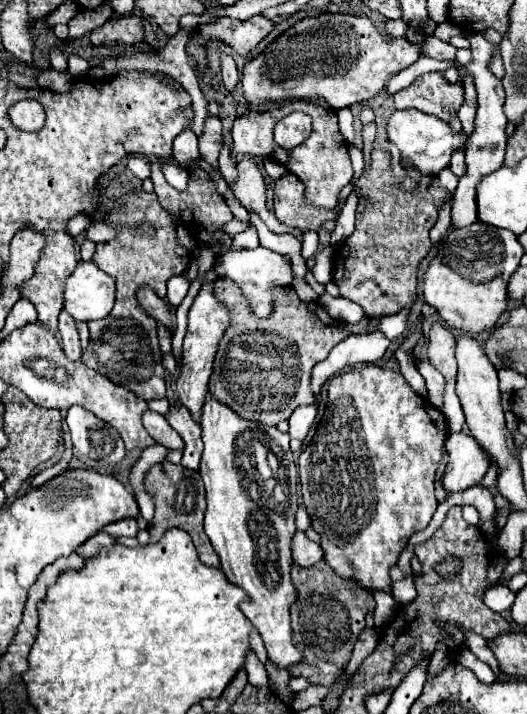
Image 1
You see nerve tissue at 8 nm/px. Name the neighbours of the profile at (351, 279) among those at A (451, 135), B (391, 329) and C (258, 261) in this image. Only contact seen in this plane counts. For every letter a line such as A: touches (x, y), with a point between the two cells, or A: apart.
A: touches (417, 167)
B: touches (396, 312)
C: apart

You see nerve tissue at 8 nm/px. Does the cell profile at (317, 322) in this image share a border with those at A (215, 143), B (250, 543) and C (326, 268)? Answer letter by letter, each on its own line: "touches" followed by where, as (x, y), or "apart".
A: apart
B: touches (238, 414)
C: apart

